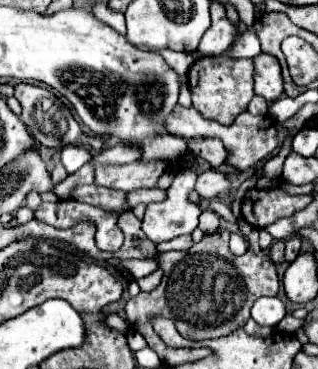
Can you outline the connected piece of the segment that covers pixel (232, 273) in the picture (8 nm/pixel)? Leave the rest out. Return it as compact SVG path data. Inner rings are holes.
M132 212L120 214L120 230L124 232L122 248L112 254L118 258L156 258L160 262L160 270L164 270L162 282L152 292L140 292L136 298L130 298L126 304L126 318L130 326L140 332L148 346L158 352L158 336L152 336L152 316L164 316L176 322L178 332L188 340L204 340L228 336L234 330L242 328L250 318L252 304L262 296L276 296L278 292L278 276L274 262L260 250L248 248L242 256L234 256L228 250L230 232L226 228L218 228L214 234L204 234L200 242L196 242L190 250L184 252L166 252L160 254L156 244L142 236L140 220ZM138 236L142 244L138 248L132 246L130 238Z

